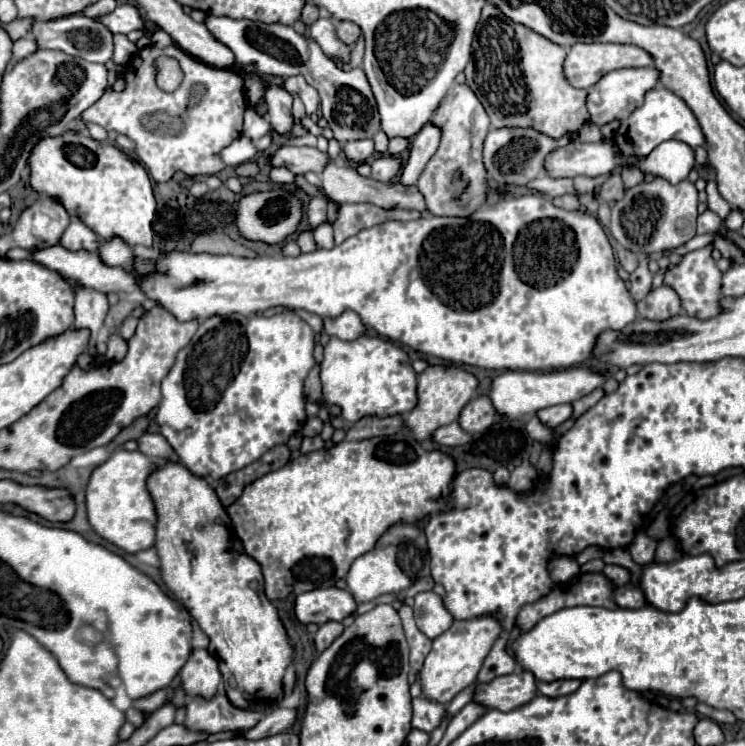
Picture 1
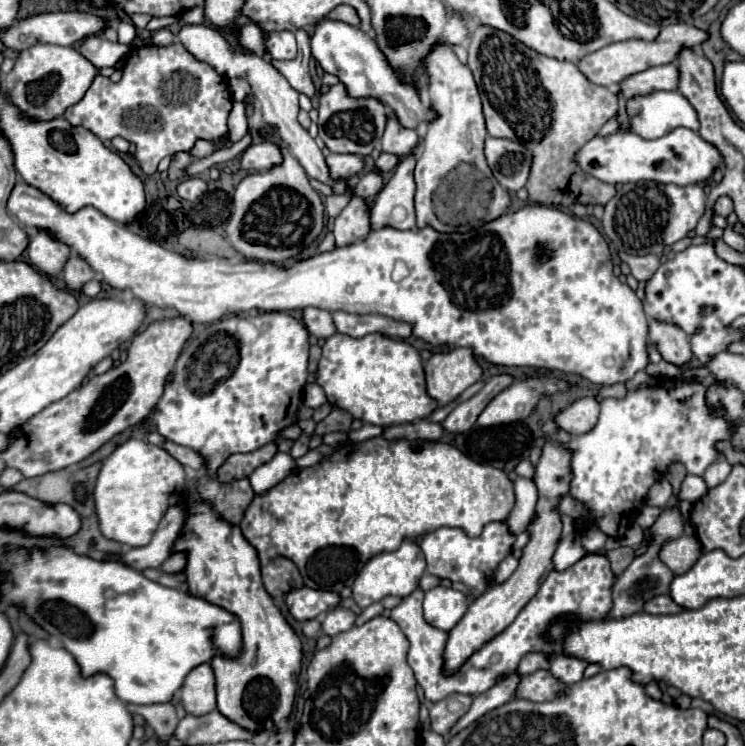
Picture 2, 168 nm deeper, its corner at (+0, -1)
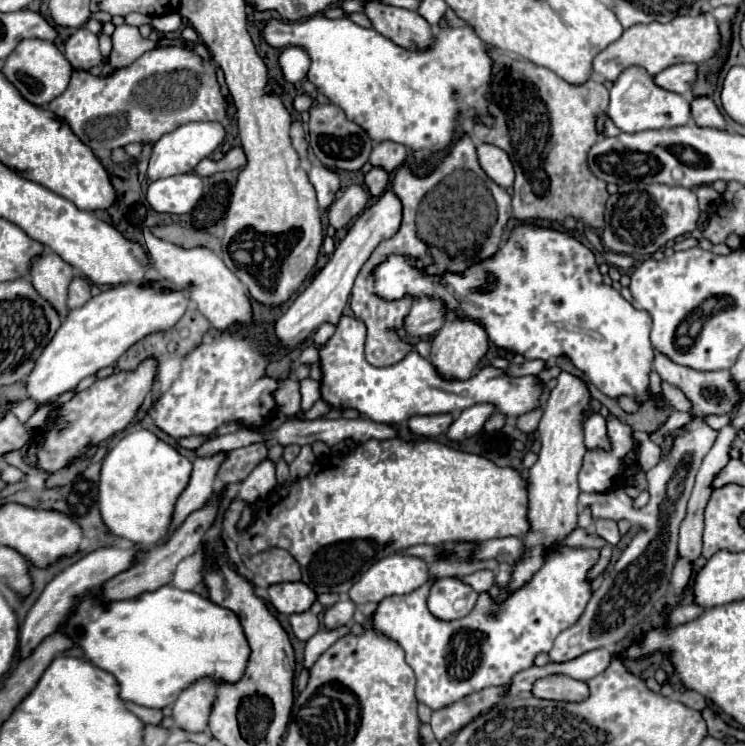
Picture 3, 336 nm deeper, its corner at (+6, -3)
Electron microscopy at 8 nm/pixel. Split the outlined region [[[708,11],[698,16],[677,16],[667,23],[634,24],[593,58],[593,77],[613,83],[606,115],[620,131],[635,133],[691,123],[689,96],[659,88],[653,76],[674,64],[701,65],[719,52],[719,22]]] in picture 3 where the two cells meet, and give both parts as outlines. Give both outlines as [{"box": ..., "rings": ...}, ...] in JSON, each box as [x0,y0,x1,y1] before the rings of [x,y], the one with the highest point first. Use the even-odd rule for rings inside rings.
[{"box":[593,9,720,83],"rings":[[[707,9],[698,16],[677,16],[667,23],[634,24],[626,29],[619,40],[609,44],[593,58],[593,77],[615,83],[627,68],[643,68],[651,76],[656,76],[674,64],[701,65],[720,50],[719,22],[708,11],[711,10]]]},{"box":[609,68,691,132],"rings":[[[627,68],[610,88],[609,117],[620,131],[642,132],[649,129],[674,128],[691,123],[690,98],[655,85],[653,76],[643,68]]]}]

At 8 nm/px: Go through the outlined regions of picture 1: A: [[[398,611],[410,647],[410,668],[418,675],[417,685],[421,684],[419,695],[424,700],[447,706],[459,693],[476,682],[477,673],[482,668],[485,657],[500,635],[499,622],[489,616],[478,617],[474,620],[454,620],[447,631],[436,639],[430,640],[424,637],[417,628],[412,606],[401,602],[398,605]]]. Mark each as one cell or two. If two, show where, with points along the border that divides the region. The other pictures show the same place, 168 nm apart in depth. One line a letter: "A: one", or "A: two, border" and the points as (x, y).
A: two, border (432, 640), (428, 653), (416, 672)

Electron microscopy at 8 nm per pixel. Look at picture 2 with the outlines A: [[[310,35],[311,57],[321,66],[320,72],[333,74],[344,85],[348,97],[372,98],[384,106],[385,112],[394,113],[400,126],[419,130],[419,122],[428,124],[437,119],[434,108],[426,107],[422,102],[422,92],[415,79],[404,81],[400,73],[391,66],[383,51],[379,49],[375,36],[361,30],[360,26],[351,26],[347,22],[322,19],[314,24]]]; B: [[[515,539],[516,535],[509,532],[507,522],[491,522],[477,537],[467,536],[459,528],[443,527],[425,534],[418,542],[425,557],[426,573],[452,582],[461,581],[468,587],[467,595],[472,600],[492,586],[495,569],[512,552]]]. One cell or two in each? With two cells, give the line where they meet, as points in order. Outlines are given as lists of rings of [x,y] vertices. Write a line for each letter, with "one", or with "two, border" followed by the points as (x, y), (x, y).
A: one
B: one

